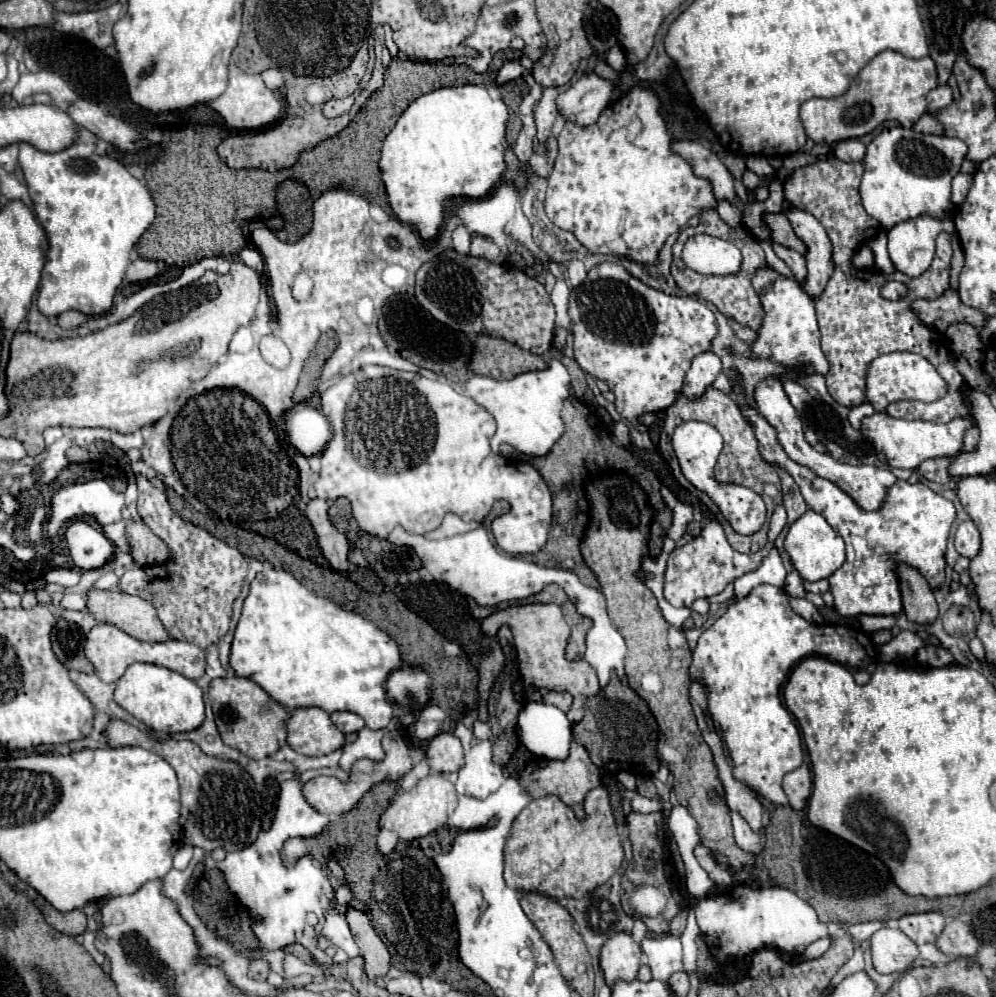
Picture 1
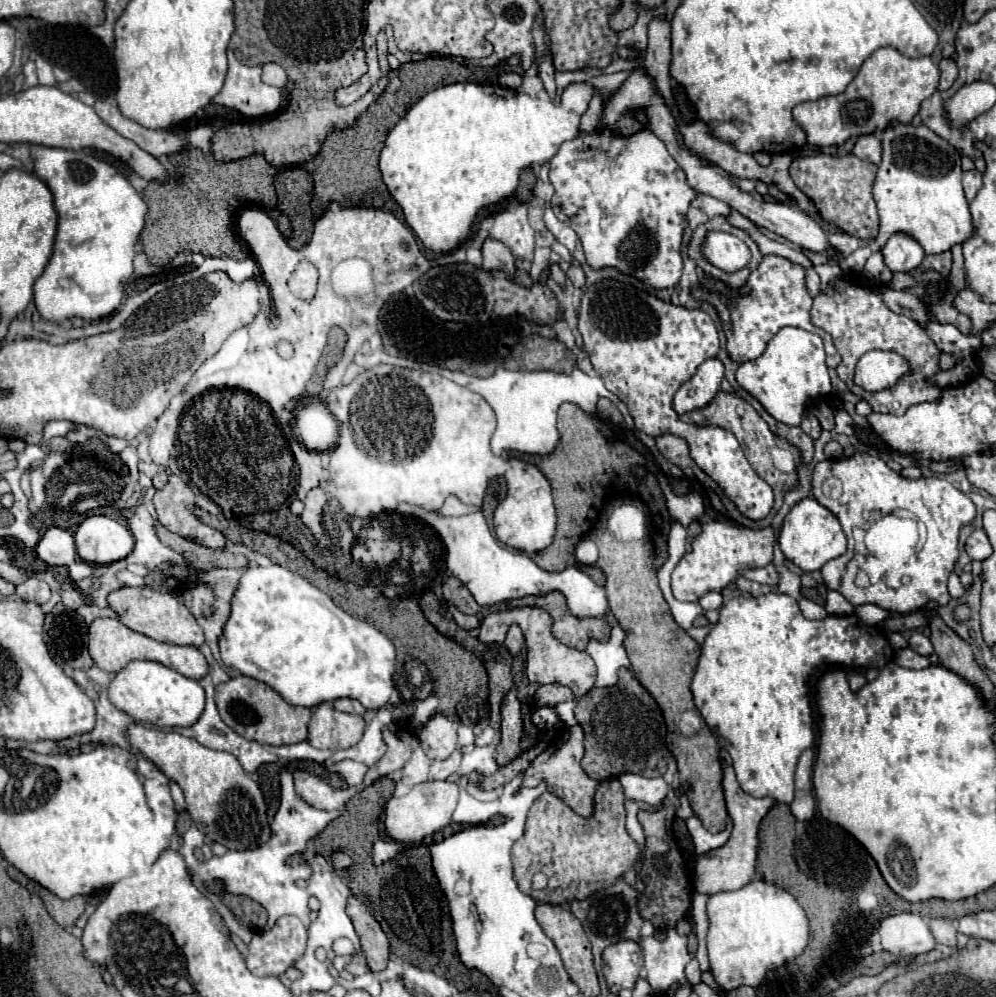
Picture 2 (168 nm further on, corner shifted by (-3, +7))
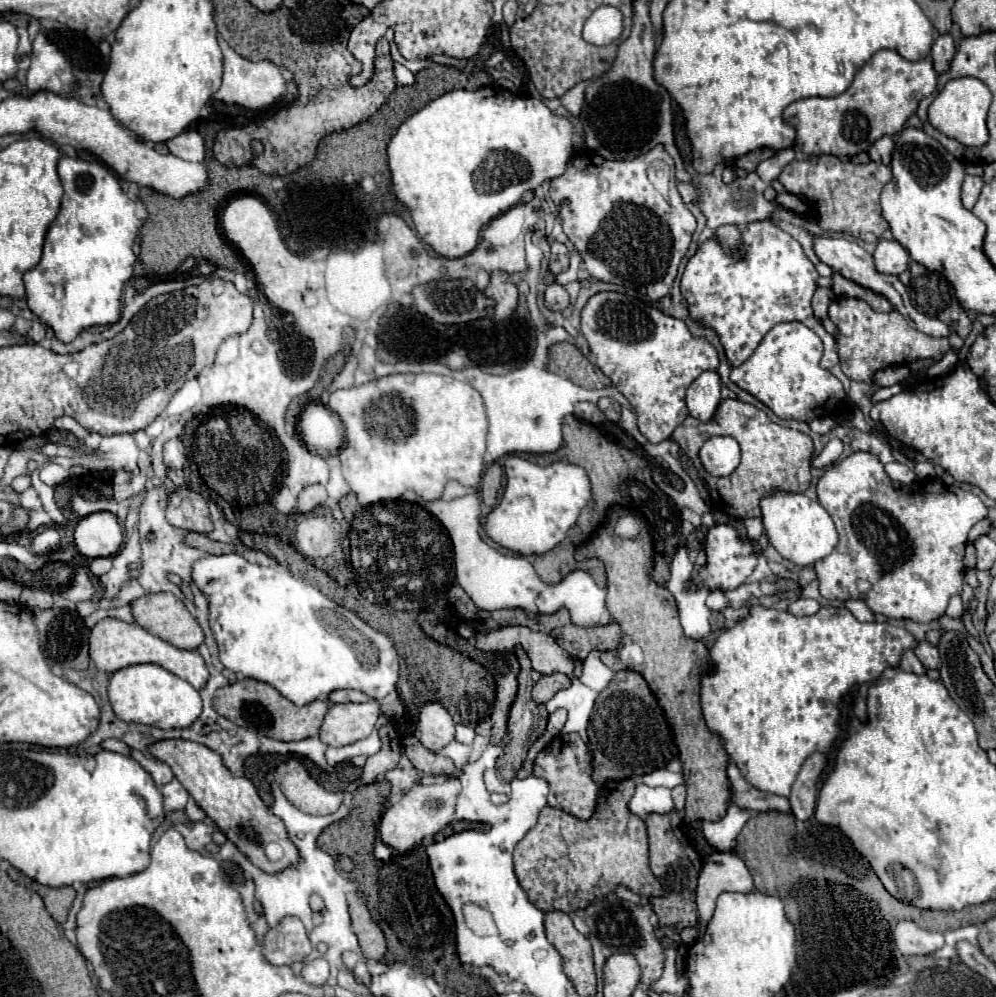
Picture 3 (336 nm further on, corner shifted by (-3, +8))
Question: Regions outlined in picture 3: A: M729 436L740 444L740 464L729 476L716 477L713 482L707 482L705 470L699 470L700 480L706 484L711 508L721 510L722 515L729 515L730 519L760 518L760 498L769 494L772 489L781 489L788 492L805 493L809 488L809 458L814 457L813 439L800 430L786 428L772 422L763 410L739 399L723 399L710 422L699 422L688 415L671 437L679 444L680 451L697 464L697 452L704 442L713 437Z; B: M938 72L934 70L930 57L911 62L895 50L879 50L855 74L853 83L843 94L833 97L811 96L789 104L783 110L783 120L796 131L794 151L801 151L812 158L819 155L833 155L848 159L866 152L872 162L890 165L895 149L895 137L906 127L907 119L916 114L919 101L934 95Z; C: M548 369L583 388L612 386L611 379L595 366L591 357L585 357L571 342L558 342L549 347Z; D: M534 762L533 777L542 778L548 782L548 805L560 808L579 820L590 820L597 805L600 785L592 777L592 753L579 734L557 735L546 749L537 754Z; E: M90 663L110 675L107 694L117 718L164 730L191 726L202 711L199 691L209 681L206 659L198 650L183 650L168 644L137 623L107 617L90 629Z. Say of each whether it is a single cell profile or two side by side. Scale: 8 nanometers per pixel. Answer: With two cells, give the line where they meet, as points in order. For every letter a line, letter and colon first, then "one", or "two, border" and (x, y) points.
A: one
B: two, border (894, 138), (890, 135), (883, 135), (868, 149), (868, 152)
C: one
D: one
E: two, border (110, 675), (117, 669), (127, 665), (146, 662), (156, 663), (188, 681), (198, 691)

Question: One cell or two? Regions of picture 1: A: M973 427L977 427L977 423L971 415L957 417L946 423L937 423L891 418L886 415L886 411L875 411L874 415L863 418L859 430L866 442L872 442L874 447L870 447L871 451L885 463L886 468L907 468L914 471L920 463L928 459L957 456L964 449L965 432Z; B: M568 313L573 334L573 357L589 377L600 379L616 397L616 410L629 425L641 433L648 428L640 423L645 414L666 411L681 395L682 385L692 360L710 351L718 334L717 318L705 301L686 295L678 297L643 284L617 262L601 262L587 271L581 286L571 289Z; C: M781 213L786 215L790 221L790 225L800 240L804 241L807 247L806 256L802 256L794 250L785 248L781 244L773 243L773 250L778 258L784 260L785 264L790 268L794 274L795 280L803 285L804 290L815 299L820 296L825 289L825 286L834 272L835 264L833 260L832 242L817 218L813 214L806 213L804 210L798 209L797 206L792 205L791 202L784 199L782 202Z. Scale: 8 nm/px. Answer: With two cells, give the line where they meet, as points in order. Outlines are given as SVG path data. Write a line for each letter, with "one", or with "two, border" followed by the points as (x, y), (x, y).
A: one
B: one
C: two, border (805, 256), (806, 274), (803, 285)

